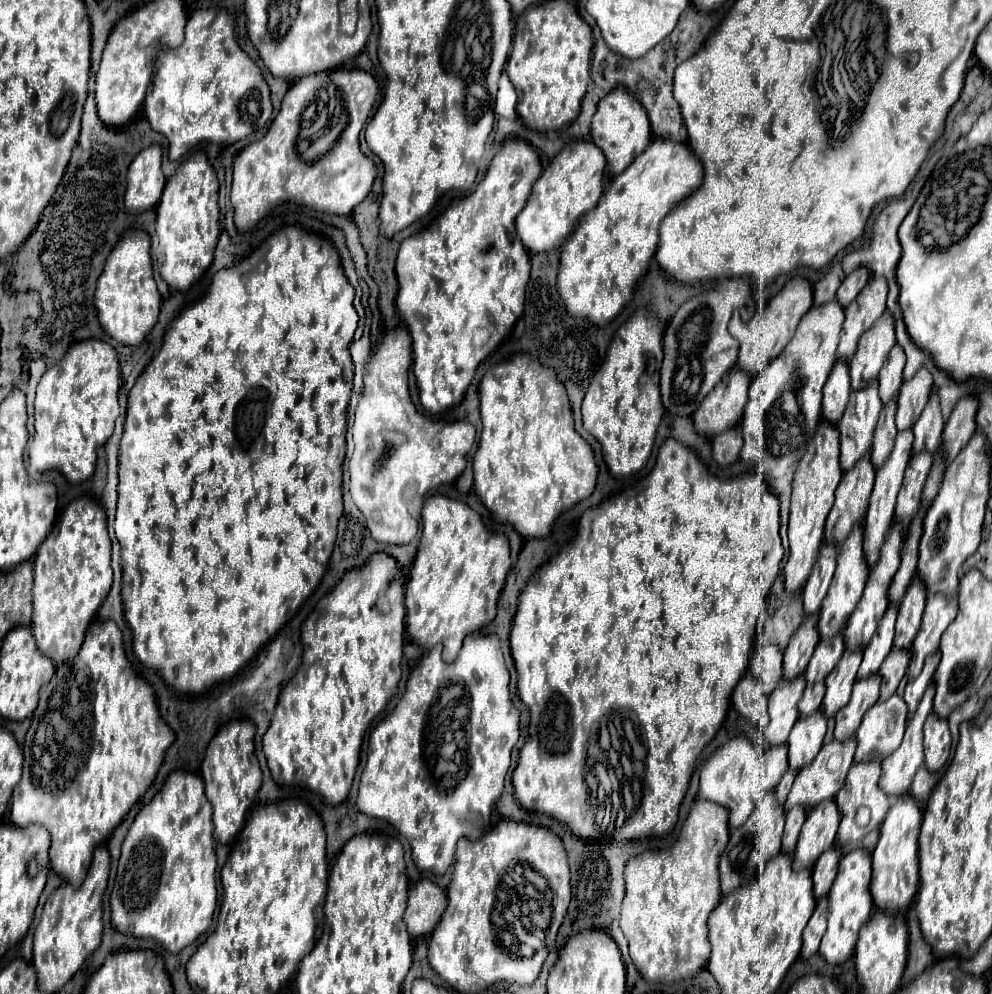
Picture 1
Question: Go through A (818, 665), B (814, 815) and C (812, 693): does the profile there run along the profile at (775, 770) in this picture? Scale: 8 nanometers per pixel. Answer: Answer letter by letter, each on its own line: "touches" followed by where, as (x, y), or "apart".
A: apart
B: apart
C: apart

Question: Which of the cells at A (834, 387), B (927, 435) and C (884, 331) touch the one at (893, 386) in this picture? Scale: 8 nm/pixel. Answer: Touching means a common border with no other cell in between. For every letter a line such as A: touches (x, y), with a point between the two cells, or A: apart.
A: apart
B: apart
C: touches (884, 361)

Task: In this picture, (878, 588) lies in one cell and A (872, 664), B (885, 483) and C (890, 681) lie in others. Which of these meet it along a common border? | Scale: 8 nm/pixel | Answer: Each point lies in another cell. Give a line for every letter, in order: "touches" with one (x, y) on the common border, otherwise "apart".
A: touches (877, 626)
B: touches (882, 544)
C: apart

